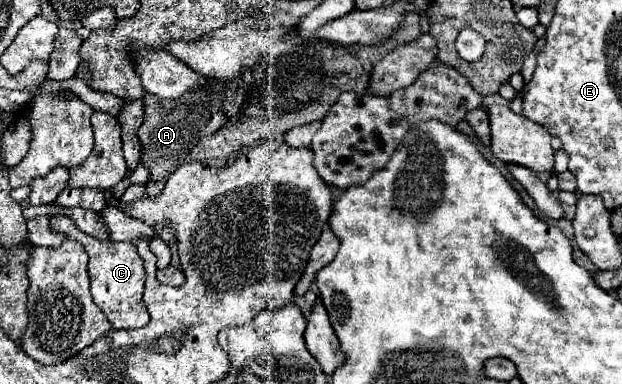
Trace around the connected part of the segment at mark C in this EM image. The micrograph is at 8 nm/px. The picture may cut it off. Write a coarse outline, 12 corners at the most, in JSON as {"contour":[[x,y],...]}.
{"contour":[[71,217],[51,229],[89,255],[91,297],[113,329],[149,323],[133,243],[93,241]]}

